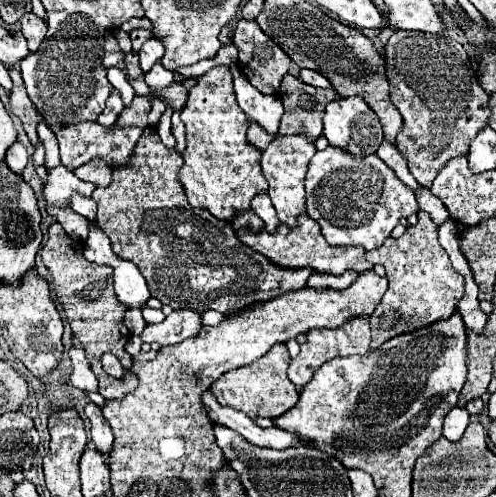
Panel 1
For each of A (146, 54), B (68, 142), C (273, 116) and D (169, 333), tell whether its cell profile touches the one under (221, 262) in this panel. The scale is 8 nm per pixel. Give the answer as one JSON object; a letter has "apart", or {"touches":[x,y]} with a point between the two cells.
{"A":"apart","B":{"touches":[133,150]},"C":"apart","D":{"touches":[190,309]}}

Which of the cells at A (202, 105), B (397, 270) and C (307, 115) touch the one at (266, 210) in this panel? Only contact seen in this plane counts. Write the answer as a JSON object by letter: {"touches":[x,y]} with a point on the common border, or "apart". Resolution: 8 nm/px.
{"A":{"touches":[256,196]},"B":"apart","C":"apart"}

